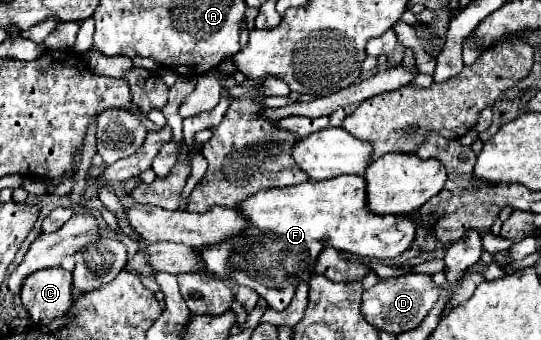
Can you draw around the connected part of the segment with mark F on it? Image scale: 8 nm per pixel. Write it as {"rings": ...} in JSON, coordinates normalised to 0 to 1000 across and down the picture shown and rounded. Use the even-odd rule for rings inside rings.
{"rings":[[[619,518],[612,529],[482,559],[442,594],[442,624],[457,647],[445,688],[397,724],[368,729],[375,806],[409,824],[427,818],[468,847],[508,912],[527,912],[553,829],[567,829],[597,729],[612,724],[660,759],[723,765],[745,747],[767,706],[767,653],[745,635],[697,635],[678,618],[671,518]]]}

